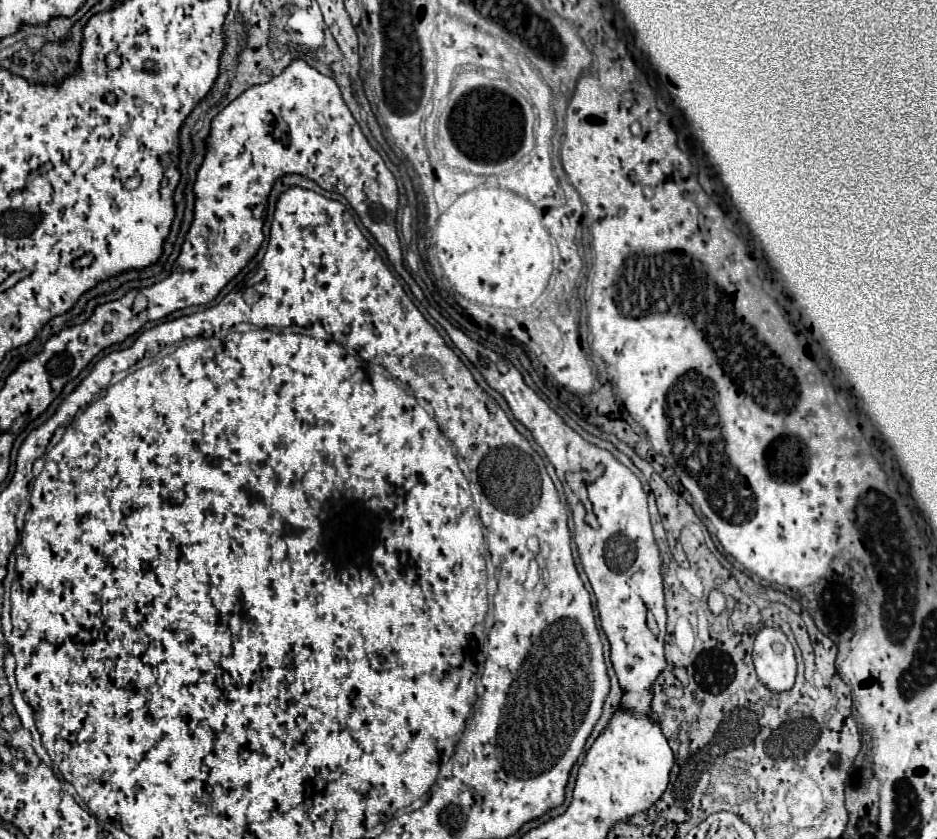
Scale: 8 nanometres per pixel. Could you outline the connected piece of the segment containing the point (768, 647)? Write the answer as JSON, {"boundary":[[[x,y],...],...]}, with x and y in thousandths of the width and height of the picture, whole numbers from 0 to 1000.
{"boundary":[[[818,747],[806,760],[804,790],[809,809],[824,824],[835,826],[847,819],[850,785],[841,759]]]}

